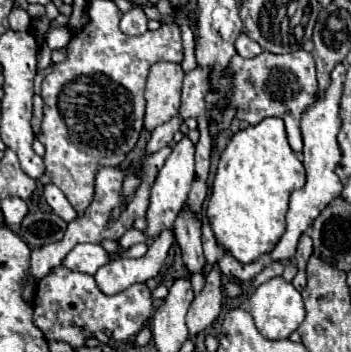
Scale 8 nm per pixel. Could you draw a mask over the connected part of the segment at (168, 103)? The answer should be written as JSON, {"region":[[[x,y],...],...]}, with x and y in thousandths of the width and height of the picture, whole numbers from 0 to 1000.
{"region":[[[444,176],[427,193],[416,233],[416,330],[410,358],[439,369],[507,324],[513,250],[519,250],[519,188],[501,176]]]}

